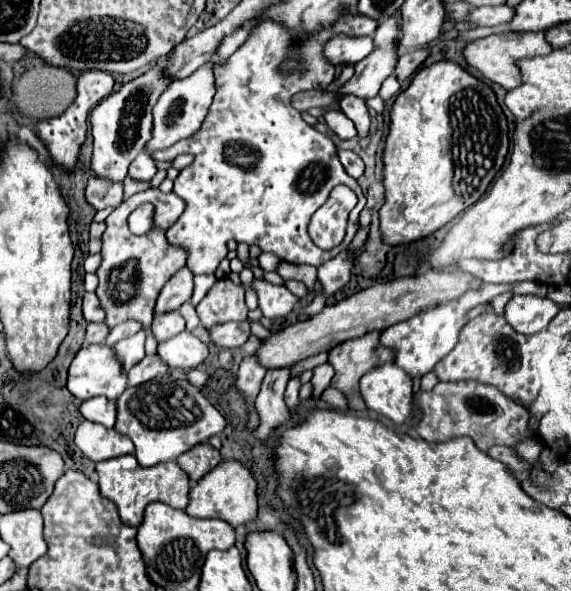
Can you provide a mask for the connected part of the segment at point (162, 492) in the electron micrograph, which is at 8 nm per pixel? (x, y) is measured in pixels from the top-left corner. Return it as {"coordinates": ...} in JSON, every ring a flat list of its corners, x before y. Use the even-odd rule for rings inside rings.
{"coordinates":[[126,454,126,456,98,462,96,472,100,474,100,494,104,498,116,502,122,522,128,526,142,524,144,508,150,502,164,502,172,508,182,508,182,510,188,506,190,478,176,462,162,462,152,468,142,468,132,454]]}

